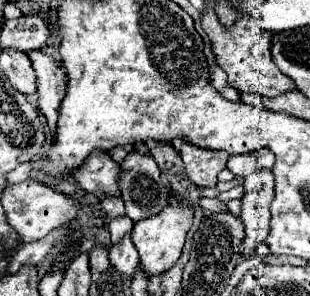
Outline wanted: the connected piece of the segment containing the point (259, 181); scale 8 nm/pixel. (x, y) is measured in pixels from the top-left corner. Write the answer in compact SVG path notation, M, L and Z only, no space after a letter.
M254 172L248 180L244 180L244 190L246 194L242 198L240 218L244 222L246 238L242 242L242 258L248 260L270 234L270 202L274 200L272 172Z

